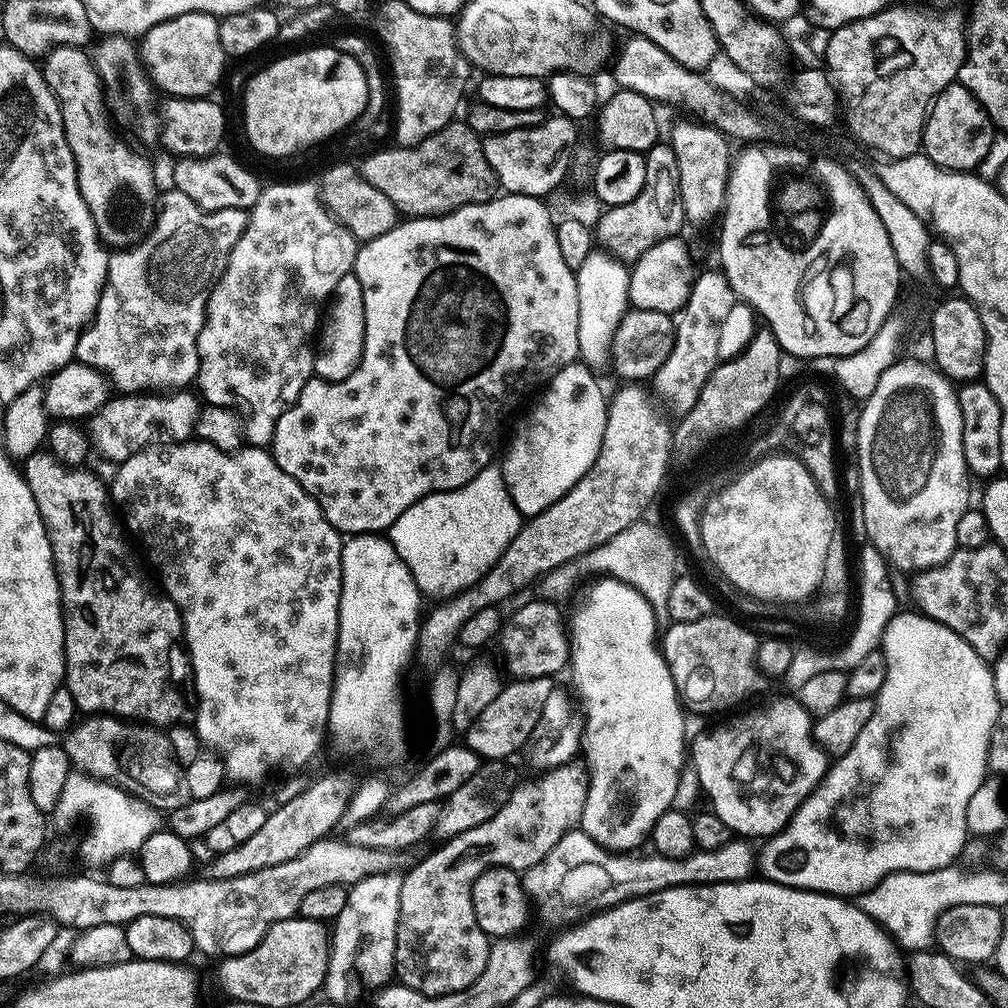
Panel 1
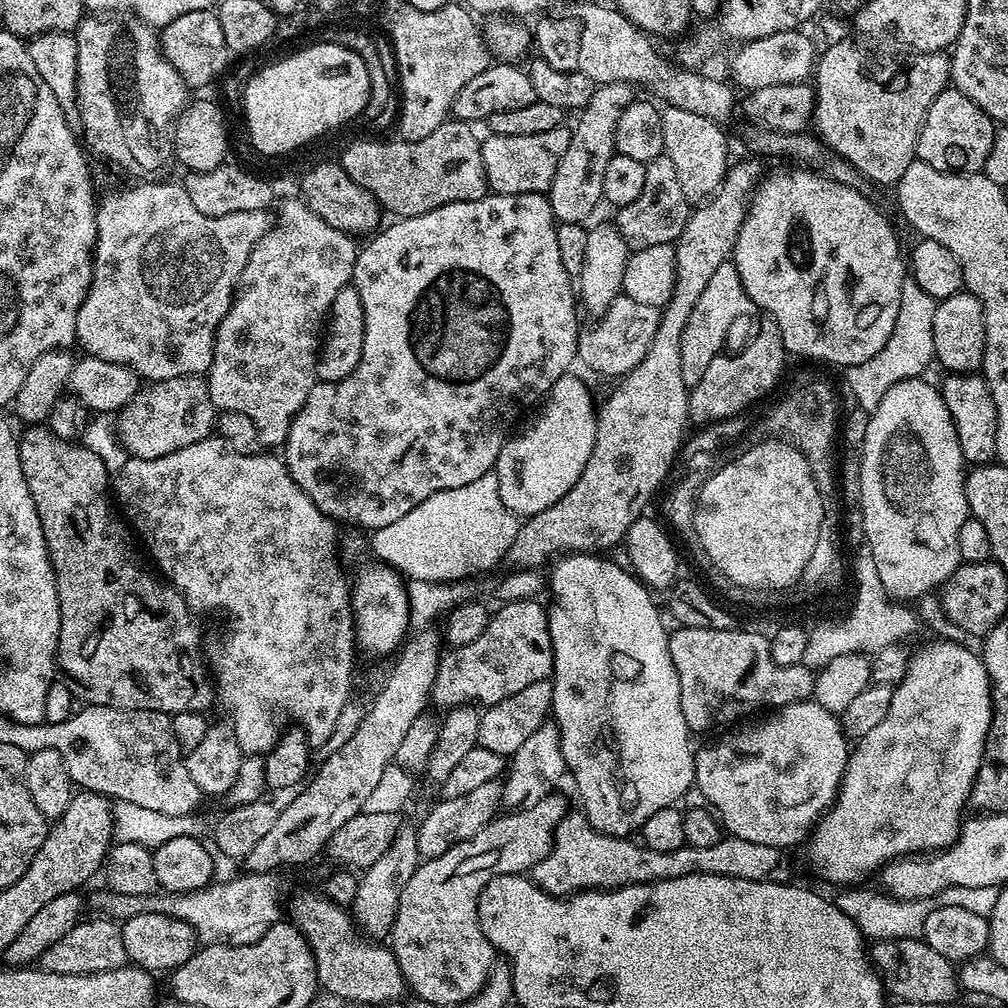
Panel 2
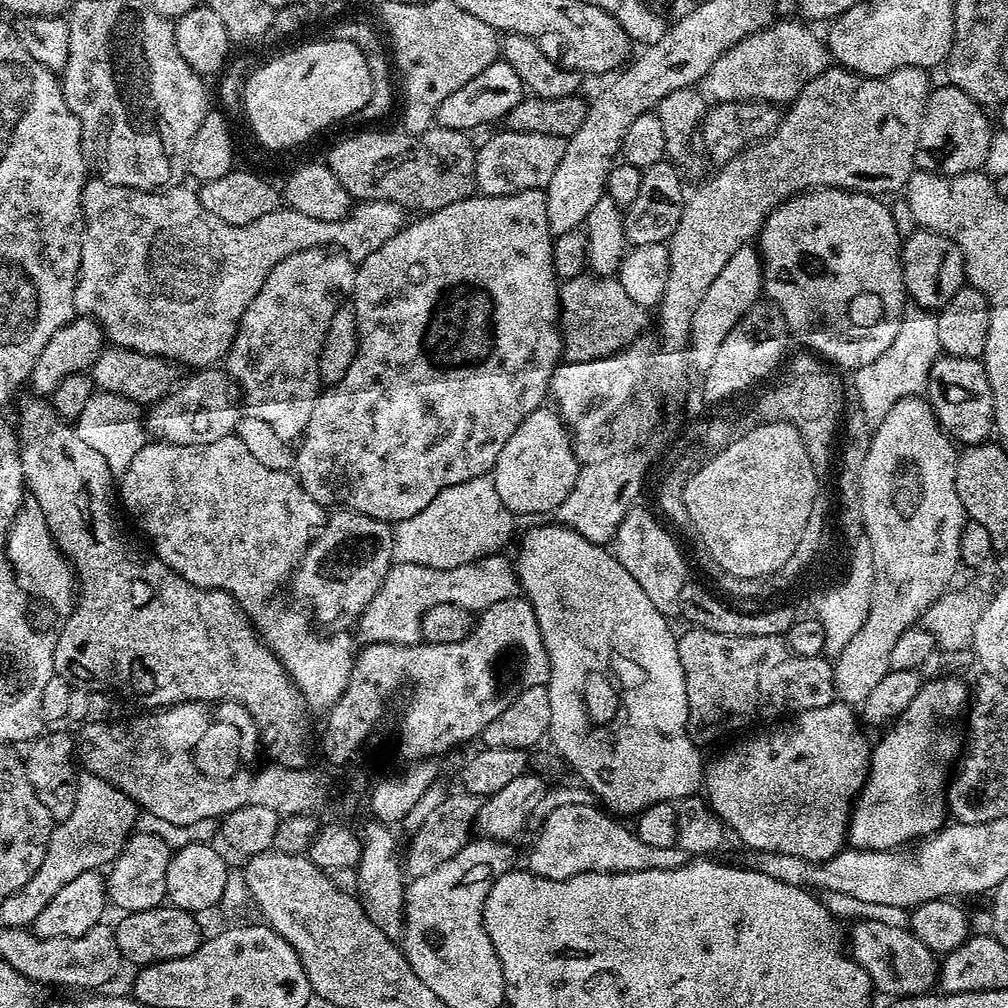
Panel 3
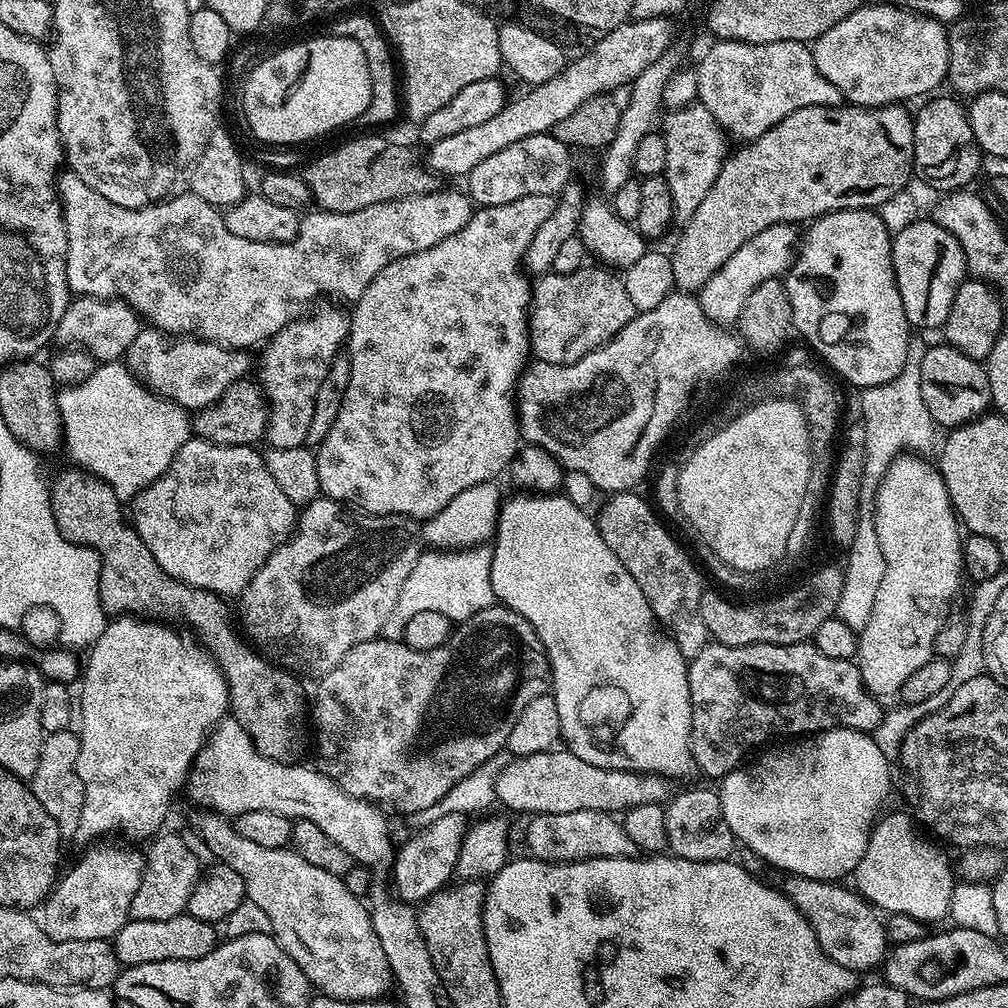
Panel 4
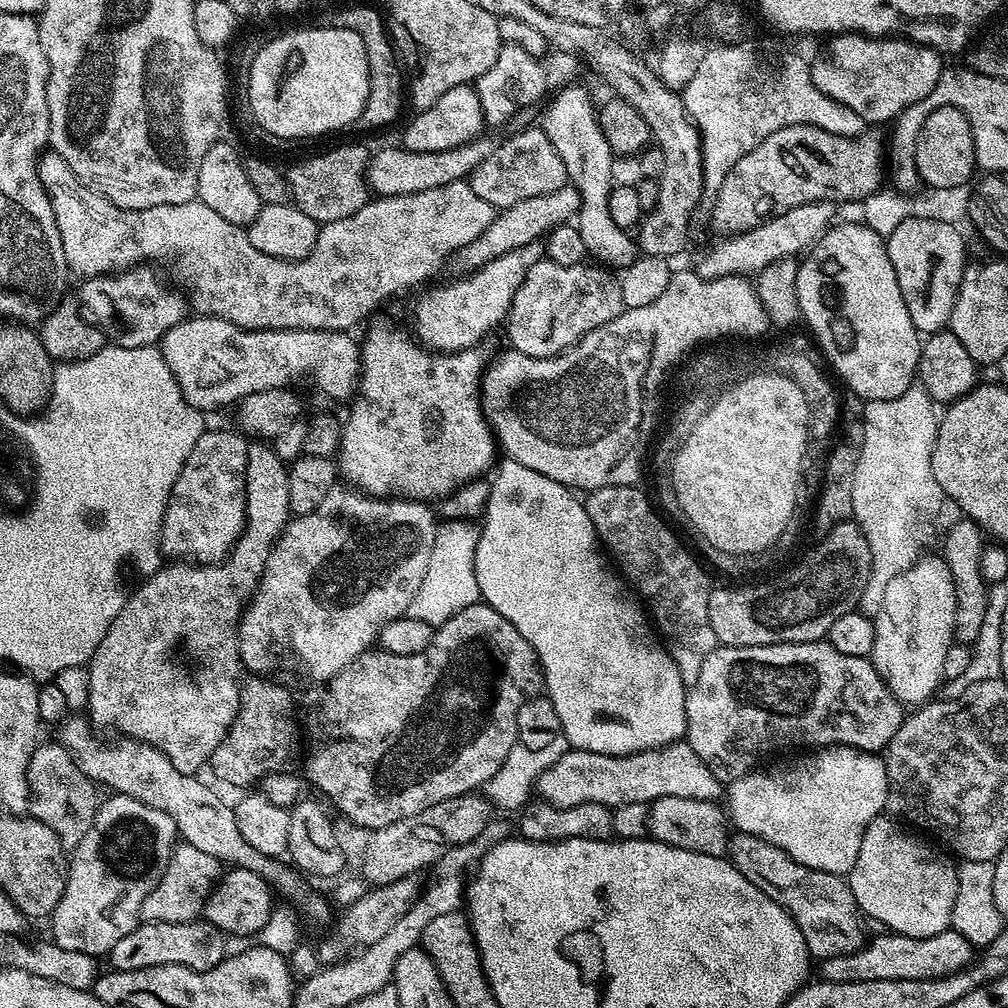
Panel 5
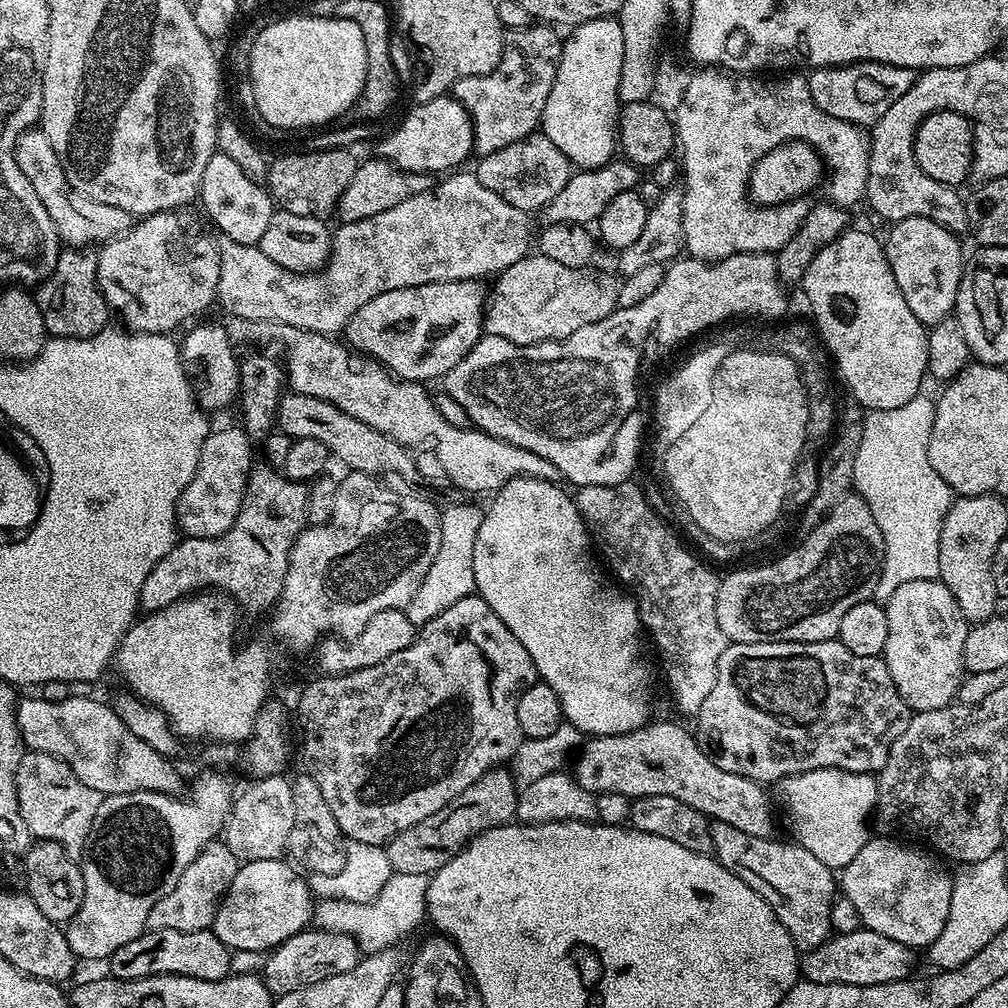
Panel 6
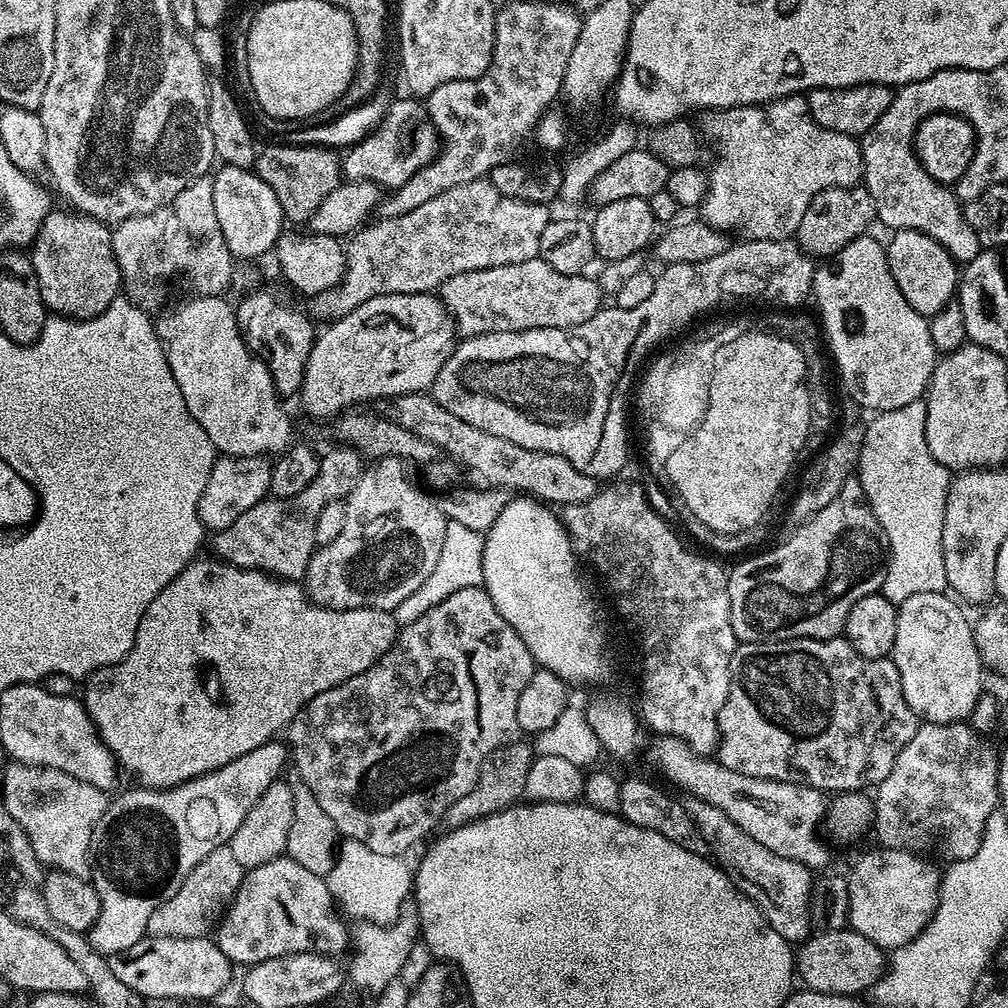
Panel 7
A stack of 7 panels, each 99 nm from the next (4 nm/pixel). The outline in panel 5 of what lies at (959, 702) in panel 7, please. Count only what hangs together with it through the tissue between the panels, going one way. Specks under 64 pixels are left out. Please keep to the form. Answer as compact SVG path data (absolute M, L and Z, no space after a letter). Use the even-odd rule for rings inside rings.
M924 554L912 568L894 578L874 619L876 630L870 659L878 674L901 704L929 703L944 680L946 654L956 635L955 586L943 555Z

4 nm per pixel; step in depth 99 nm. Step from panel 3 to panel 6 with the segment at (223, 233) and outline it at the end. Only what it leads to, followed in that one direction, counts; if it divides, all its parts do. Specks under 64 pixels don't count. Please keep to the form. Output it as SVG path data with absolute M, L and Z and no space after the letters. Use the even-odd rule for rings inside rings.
M29 128L20 135L16 143L16 161L18 170L22 170L30 186L34 186L34 194L42 198L42 206L46 206L46 214L50 214L50 222L54 222L56 233L65 245L87 249L121 236L132 227L134 217L126 210L106 206L106 202L94 202L94 198L86 198L86 194L78 194L70 186L66 170L58 154L54 154L54 146L50 146L50 138L46 138L43 128ZM456 170L445 175L441 184L439 181L422 194L398 202L398 206L391 210L382 210L382 214L370 214L370 218L349 224L341 223L340 229L332 232L332 253L318 272L291 272L278 266L278 262L270 262L257 245L224 240L219 245L220 281L216 291L219 307L236 316L237 321L265 320L311 332L340 334L354 313L362 310L370 298L383 292L443 280L474 280L505 272L514 266L514 262L529 255L531 244L533 247L534 228L532 232L529 213L510 206L510 202L502 202L494 190L486 190L486 186L478 182L475 171L464 171Z

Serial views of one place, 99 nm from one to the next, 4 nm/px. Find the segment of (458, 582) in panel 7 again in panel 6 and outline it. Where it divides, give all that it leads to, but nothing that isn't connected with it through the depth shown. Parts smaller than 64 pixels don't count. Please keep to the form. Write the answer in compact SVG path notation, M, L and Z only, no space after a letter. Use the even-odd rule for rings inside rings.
M454 504L444 508L440 515L440 529L442 530L442 542L439 543L434 562L423 579L411 602L408 603L405 612L412 624L417 626L425 624L430 618L452 606L454 602L471 595L475 591L473 582L473 554L476 534L478 534L483 518L483 509L470 504Z

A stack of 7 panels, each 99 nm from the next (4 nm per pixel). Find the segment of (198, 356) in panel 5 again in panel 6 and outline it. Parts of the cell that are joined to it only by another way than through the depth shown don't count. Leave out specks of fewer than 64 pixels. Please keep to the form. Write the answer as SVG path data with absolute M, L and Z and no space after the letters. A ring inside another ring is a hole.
M242 320L235 326L237 328L230 332L233 341L249 340L252 344L277 344L284 348L282 367L291 391L310 394L310 398L322 398L322 402L338 406L342 414L350 414L350 418L358 418L358 422L366 422L366 426L374 426L374 430L394 438L407 448L416 463L416 472L436 484L445 484L460 492L495 494L519 476L553 482L561 479L554 462L546 462L546 458L494 438L475 426L464 429L451 424L440 413L439 406L432 401L421 381L393 376L384 365L353 350L335 335L265 320Z

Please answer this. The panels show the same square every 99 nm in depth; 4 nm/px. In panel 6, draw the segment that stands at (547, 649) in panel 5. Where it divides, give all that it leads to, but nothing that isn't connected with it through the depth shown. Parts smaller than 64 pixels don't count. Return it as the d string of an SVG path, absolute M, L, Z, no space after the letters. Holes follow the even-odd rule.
M519 476L511 479L506 486L502 487L491 497L491 504L485 509L481 526L476 534L473 554L473 582L475 591L506 622L510 634L526 646L530 658L534 662L539 679L552 687L554 694L562 702L564 719L572 724L585 737L594 736L617 736L626 734L644 727L653 719L652 716L652 672L648 669L648 664L644 661L644 644L640 641L642 637L642 625L640 623L640 610L631 595L627 591L621 590L615 583L608 584L606 577L600 573L598 565L592 561L592 556L588 550L592 548L591 536L584 520L581 518L581 512L577 510L575 499L569 496L560 488L561 485L551 480L534 479L529 476Z

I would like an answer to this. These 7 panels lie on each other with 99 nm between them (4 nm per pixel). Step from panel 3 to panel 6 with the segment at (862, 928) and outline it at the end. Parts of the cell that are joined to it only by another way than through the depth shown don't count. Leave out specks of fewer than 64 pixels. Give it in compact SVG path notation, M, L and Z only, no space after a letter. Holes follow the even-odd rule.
M721 820L712 824L716 859L730 874L738 874L750 890L758 890L766 898L774 919L786 926L792 943L801 953L809 952L833 935L831 908L838 896L838 880L833 869L818 862L801 844L776 839L746 834L746 830L738 830Z

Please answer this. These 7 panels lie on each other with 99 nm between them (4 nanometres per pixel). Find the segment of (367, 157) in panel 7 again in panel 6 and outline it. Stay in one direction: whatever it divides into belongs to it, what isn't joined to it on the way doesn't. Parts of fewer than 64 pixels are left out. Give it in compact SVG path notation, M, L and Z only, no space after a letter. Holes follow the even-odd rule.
M451 94L434 98L425 104L416 104L400 120L400 125L380 144L379 159L389 160L403 172L448 174L459 169L469 155L473 155L472 115Z

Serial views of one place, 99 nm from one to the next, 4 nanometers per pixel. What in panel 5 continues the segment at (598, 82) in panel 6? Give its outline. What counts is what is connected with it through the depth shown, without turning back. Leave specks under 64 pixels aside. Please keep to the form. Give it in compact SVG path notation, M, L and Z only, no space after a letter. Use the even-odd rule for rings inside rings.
M580 84L564 88L552 101L547 101L542 127L546 138L550 138L562 166L566 166L568 183L573 184L580 195L580 213L574 221L582 242L586 242L589 257L597 265L609 270L623 270L633 264L638 255L638 244L630 237L629 229L620 228L610 218L608 199L614 187L612 180L612 159L614 153L606 134L602 134L597 105L592 105L592 96Z

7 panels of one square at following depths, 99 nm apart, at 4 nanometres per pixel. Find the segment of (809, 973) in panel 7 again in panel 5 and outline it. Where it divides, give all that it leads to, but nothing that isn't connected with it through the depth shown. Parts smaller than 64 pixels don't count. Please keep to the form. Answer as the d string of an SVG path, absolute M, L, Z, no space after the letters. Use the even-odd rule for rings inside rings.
M951 930L934 938L906 938L895 934L873 936L858 950L819 961L820 980L866 982L867 980L933 980L967 968L974 960L974 945Z

